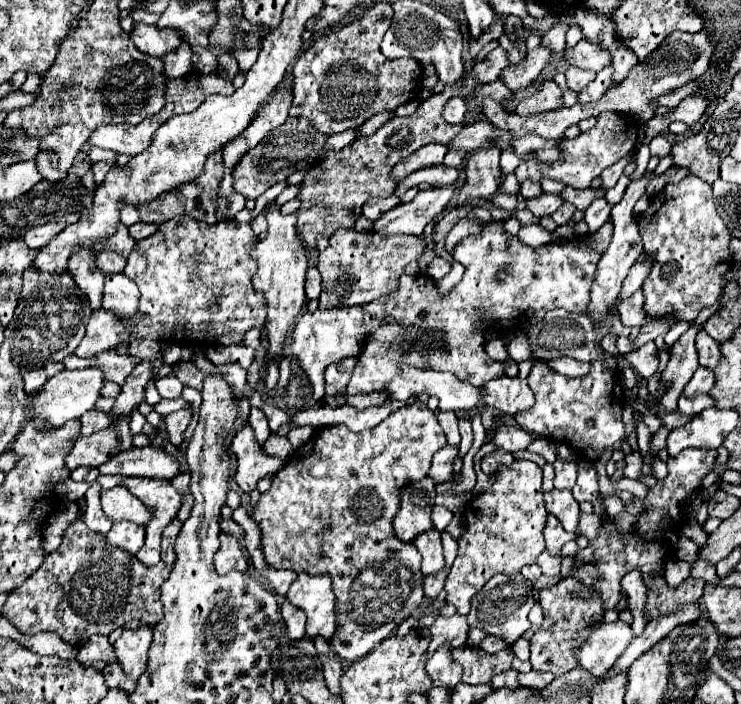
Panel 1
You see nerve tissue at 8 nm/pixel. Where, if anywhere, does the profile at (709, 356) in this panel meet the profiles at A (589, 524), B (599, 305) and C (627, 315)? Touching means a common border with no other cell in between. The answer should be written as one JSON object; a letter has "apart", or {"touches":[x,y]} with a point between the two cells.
{"A":"apart","B":"apart","C":"apart"}

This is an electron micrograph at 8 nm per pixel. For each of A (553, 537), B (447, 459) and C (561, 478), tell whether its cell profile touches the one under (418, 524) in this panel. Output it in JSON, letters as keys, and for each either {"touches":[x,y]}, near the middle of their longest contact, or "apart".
{"A":"apart","B":{"touches":[433,480]},"C":"apart"}

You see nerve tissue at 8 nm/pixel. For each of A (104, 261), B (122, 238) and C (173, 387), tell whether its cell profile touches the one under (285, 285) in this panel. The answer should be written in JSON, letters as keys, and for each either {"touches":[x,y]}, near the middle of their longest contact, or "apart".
{"A":"apart","B":"apart","C":"apart"}

